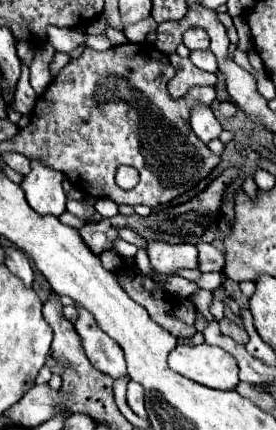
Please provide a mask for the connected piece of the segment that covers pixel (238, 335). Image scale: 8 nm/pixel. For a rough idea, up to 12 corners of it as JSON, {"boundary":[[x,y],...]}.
{"boundary":[[222,319],[222,335],[232,337],[236,343],[248,343],[244,327]]}

